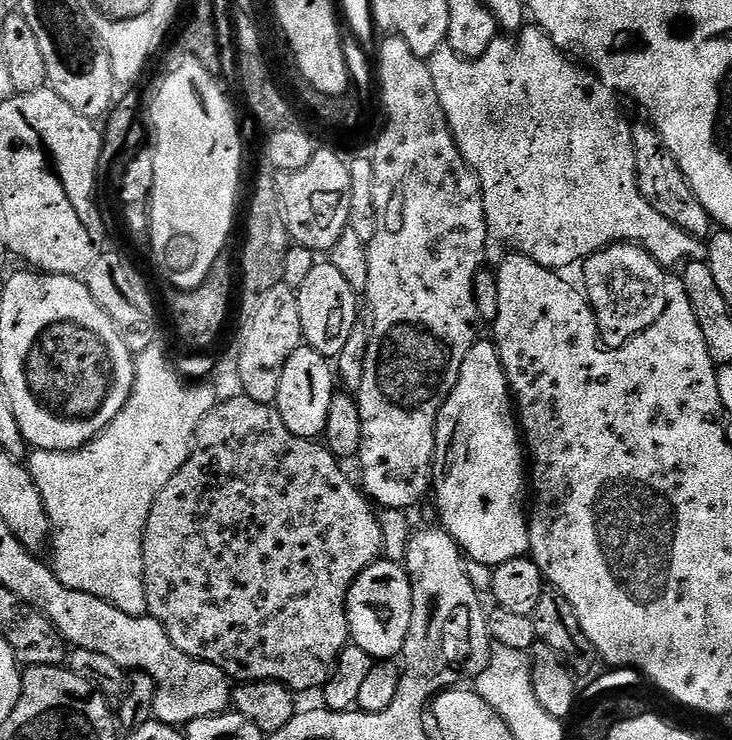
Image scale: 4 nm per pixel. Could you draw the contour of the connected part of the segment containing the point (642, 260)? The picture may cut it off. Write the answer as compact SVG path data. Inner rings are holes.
M621 242L589 256L583 261L582 268L584 268L582 288L592 306L592 312L596 315L596 328L600 331L601 341L607 347L620 348L628 343L638 334L645 332L666 310L670 280L664 277L665 269L645 248Z

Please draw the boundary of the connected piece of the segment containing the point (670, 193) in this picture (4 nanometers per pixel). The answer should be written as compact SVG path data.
M637 131L634 143L636 145L634 150L636 185L642 198L646 198L649 206L658 214L662 214L664 220L669 220L671 224L682 229L686 234L697 238L707 237L713 231L714 221L708 215L708 211L698 202L692 187L688 185L688 180L677 167L676 161L668 155L667 151L662 150L659 137L652 132L647 135Z

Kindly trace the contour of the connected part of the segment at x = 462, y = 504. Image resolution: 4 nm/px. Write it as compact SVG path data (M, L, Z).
M480 338L472 345L471 350L466 354L466 358L462 362L462 370L458 374L458 382L454 386L452 393L446 398L446 402L438 414L436 453L432 459L432 492L434 497L436 496L436 508L440 511L441 521L439 520L439 523L444 531L449 532L456 539L456 545L460 547L460 551L464 553L469 561L476 564L495 566L505 564L511 560L519 560L528 552L529 517L526 515L526 500L524 504L524 492L526 496L526 456L522 451L522 436L518 431L518 416L514 411L512 390L508 386L508 379L502 366L502 358L491 339L484 340L484 338Z

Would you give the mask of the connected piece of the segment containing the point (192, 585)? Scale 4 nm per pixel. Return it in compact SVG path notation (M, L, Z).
M236 394L233 400L224 400L215 405L212 411L204 416L204 421L198 426L196 438L192 446L192 452L188 455L188 461L178 470L178 474L174 474L174 478L170 478L170 482L161 484L160 492L154 498L154 506L148 515L146 522L146 530L144 531L144 541L142 542L142 562L144 563L144 593L146 594L146 602L148 603L147 615L153 616L160 625L166 630L166 634L170 638L170 642L174 642L174 646L178 650L182 650L182 654L186 654L195 660L202 662L210 662L210 666L218 666L218 670L222 670L225 676L236 682L251 682L254 680L273 680L279 684L285 684L287 688L291 688L293 693L305 692L311 688L323 688L328 683L328 679L332 677L332 669L336 667L337 660L340 659L340 651L349 643L350 637L348 634L348 615L346 614L346 606L344 601L348 598L347 587L328 588L332 584L332 579L336 576L336 571L339 570L340 564L336 559L340 556L340 543L343 540L361 540L364 545L361 546L360 552L365 556L365 561L372 562L383 553L384 539L382 538L382 530L380 529L380 521L378 512L370 503L367 496L352 480L343 472L341 461L337 460L323 443L303 440L301 436L290 434L290 430L286 430L286 426L282 422L280 413L276 411L271 404L259 404L254 402L243 394Z

